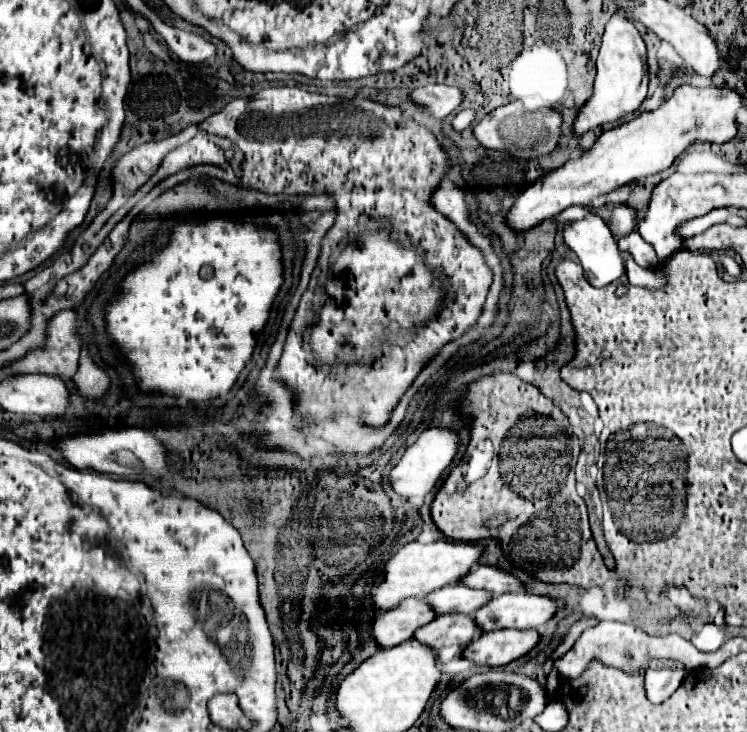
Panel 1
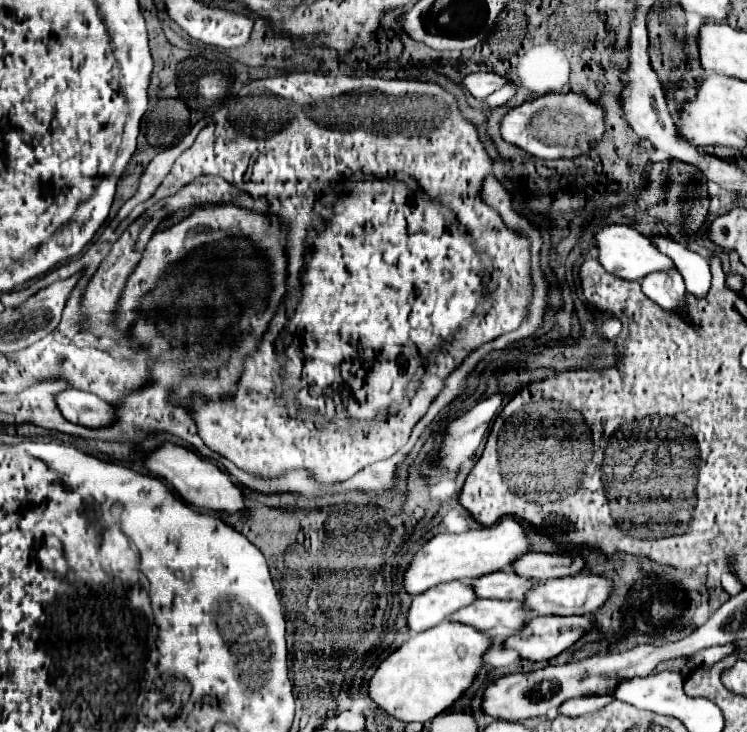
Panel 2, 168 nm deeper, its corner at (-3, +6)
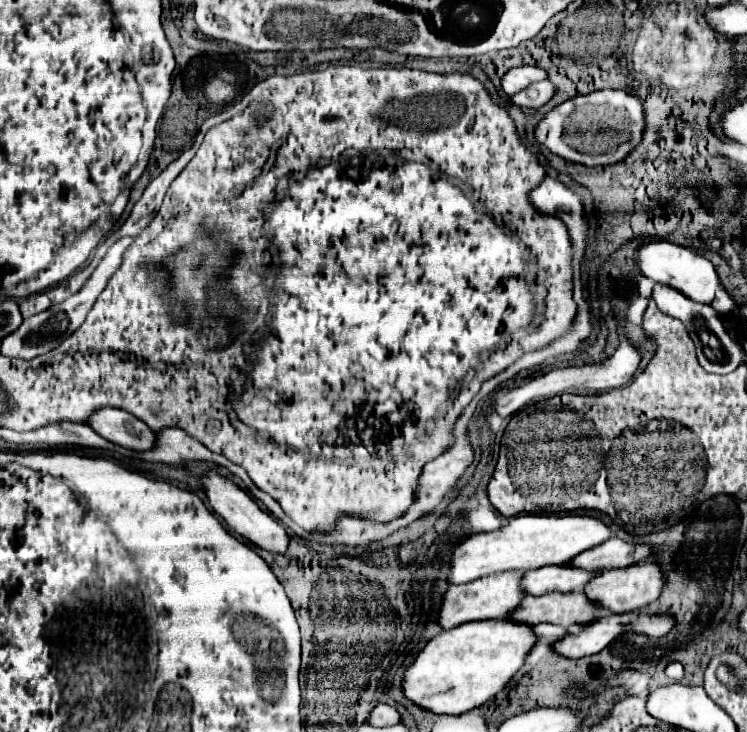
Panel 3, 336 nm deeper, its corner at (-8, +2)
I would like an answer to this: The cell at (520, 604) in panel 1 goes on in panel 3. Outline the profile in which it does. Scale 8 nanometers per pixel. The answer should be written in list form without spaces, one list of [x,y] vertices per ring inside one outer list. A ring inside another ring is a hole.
[[[634,564],[628,568],[620,570],[608,570],[604,574],[594,576],[584,588],[582,594],[588,598],[590,604],[600,606],[606,612],[614,614],[624,614],[624,612],[634,612],[638,608],[648,606],[654,602],[664,588],[664,572],[658,564]]]

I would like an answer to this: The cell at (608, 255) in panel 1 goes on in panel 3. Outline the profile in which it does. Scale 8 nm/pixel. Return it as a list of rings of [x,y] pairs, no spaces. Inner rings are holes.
[[[654,240],[638,248],[634,254],[634,264],[644,278],[650,278],[662,284],[670,284],[676,290],[680,290],[682,294],[686,294],[688,298],[692,298],[694,302],[702,302],[702,304],[710,304],[714,300],[716,288],[720,284],[710,260],[692,252],[690,248],[684,248],[684,246],[666,242],[666,240]]]

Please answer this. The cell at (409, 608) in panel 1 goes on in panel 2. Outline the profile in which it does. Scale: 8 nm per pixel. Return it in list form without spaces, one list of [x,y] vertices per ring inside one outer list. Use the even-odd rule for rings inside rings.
[[[453,580],[447,584],[439,584],[413,598],[413,604],[407,616],[409,628],[413,632],[429,630],[439,622],[443,622],[445,618],[449,618],[459,608],[473,604],[475,600],[479,598],[469,582]]]

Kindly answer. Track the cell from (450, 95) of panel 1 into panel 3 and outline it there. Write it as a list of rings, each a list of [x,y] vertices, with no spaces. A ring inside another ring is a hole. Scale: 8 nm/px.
[[[520,66],[520,68],[510,68],[506,74],[502,74],[500,78],[500,90],[510,96],[514,92],[518,92],[520,88],[536,82],[536,80],[544,80],[546,72],[536,68],[536,66]]]

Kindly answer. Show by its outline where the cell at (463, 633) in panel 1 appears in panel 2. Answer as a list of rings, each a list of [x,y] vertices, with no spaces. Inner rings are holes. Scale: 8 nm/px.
[[[479,600],[451,614],[449,620],[471,624],[481,632],[489,632],[501,646],[509,636],[521,632],[533,616],[533,610],[529,610],[521,600]]]

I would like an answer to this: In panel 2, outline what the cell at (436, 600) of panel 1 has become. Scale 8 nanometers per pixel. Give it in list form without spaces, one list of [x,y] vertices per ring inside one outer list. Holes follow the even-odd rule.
[[[511,568],[487,574],[483,578],[471,580],[479,598],[495,598],[495,600],[523,600],[529,588],[533,586],[531,578],[521,578]]]

